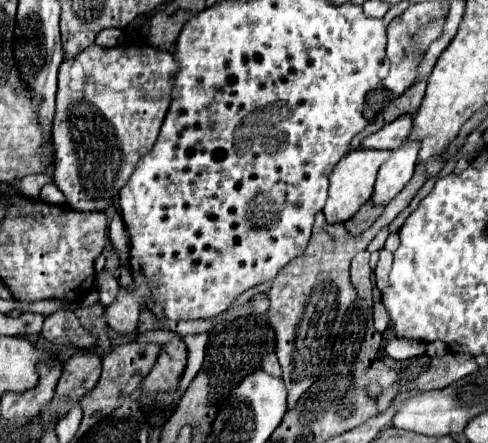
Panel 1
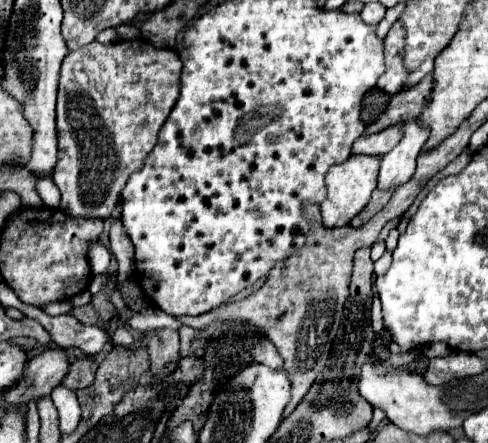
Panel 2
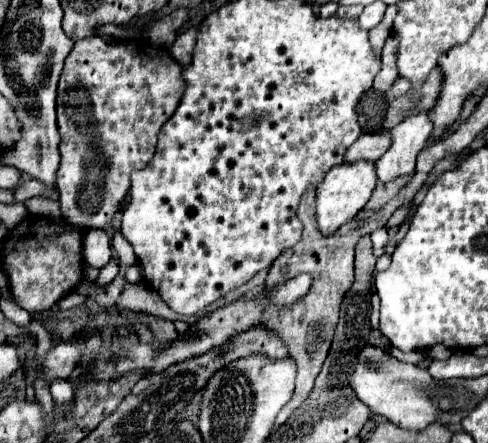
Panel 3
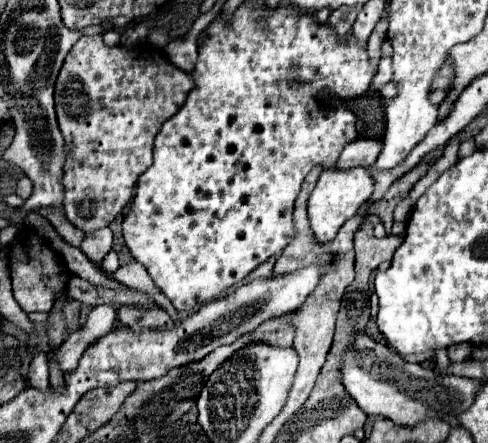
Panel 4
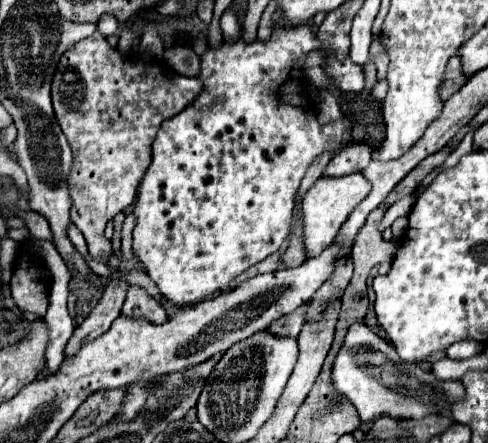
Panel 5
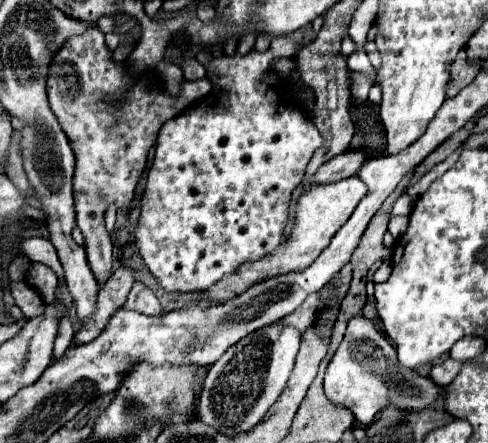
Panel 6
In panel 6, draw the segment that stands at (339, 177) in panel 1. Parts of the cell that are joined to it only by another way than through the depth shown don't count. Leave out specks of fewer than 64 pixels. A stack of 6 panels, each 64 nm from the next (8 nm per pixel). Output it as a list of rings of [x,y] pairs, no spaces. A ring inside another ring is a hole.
[[[350,176],[326,186],[314,186],[312,190],[304,192],[296,204],[296,216],[294,216],[294,226],[290,236],[274,252],[268,252],[268,256],[262,256],[260,260],[254,260],[248,264],[240,264],[240,270],[224,276],[224,280],[218,280],[212,288],[198,292],[200,302],[226,304],[228,300],[234,300],[238,294],[242,294],[244,290],[248,290],[258,282],[264,282],[274,276],[290,274],[290,272],[304,272],[304,268],[308,268],[320,256],[320,252],[330,244],[332,236],[340,230],[340,226],[352,216],[354,208],[364,198],[364,194],[366,194],[366,184],[362,184],[358,176]]]

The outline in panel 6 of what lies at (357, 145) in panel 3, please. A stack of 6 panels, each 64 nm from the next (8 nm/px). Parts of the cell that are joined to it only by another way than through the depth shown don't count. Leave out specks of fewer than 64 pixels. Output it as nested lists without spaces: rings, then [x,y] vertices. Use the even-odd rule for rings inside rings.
[[[344,152],[344,154],[338,154],[336,158],[328,160],[326,164],[322,164],[322,166],[318,168],[318,172],[316,172],[316,176],[312,178],[312,184],[310,184],[308,188],[312,188],[312,186],[322,186],[322,184],[330,184],[330,182],[338,182],[338,180],[344,180],[344,178],[350,178],[352,174],[356,174],[356,172],[360,170],[360,166],[362,166],[364,162],[366,162],[366,160],[364,160],[364,154],[362,154],[362,152]]]

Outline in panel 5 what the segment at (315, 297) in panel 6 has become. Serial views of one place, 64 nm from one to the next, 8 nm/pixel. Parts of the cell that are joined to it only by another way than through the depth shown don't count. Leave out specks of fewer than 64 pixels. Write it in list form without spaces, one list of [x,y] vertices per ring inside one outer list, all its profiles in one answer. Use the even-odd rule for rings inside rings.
[[[310,302],[302,304],[302,306],[300,306],[298,310],[294,310],[292,314],[286,314],[286,316],[278,318],[274,324],[268,326],[268,330],[270,330],[270,332],[276,332],[276,334],[280,334],[280,336],[292,336],[292,338],[298,336],[300,330],[302,330],[302,326],[304,326],[304,320],[306,320],[308,304],[310,304]]]

